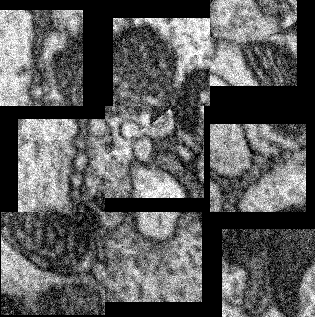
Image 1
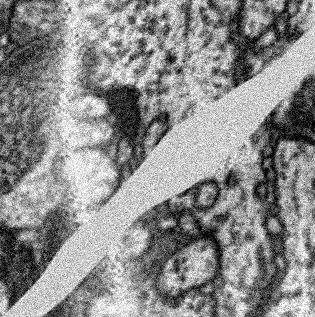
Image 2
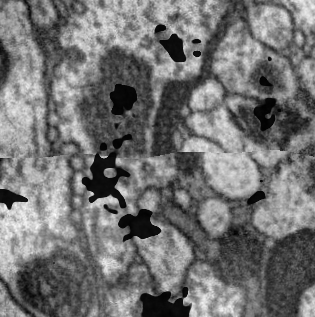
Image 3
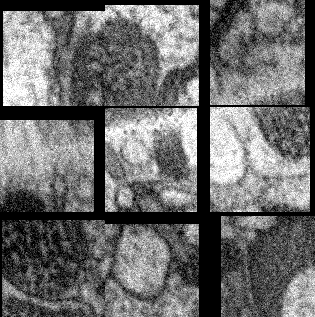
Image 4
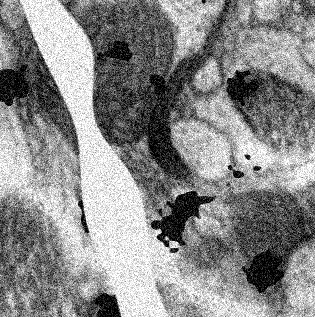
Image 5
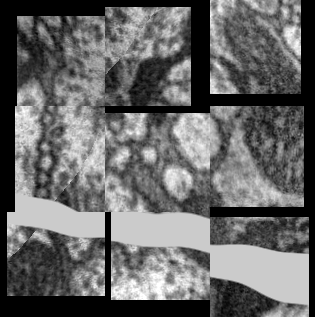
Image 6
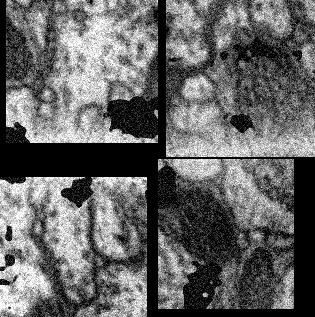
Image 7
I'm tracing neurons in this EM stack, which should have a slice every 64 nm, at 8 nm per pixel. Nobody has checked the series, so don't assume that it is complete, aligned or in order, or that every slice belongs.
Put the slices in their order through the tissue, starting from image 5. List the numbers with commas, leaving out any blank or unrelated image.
5, 4, 1, 3, 6, 2, 7

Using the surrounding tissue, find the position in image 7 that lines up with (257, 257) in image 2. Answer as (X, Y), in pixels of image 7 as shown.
(58, 225)

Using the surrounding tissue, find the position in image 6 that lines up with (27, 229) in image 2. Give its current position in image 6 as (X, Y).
(248, 225)

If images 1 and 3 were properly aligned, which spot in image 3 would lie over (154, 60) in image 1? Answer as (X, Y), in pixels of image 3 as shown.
(135, 73)

